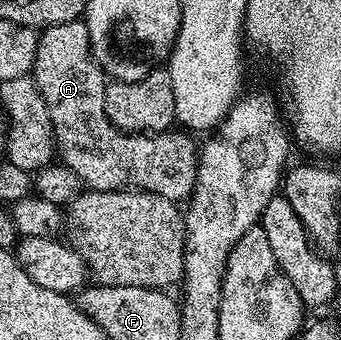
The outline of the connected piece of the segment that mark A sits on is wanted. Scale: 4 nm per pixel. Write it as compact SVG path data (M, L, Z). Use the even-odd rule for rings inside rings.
M73 19L52 25L37 36L37 41L32 78L44 97L61 162L91 191L137 189L165 199L188 200L197 179L199 148L194 147L189 134L178 129L147 137L123 133L115 126L106 116L108 79L94 61L85 22Z

